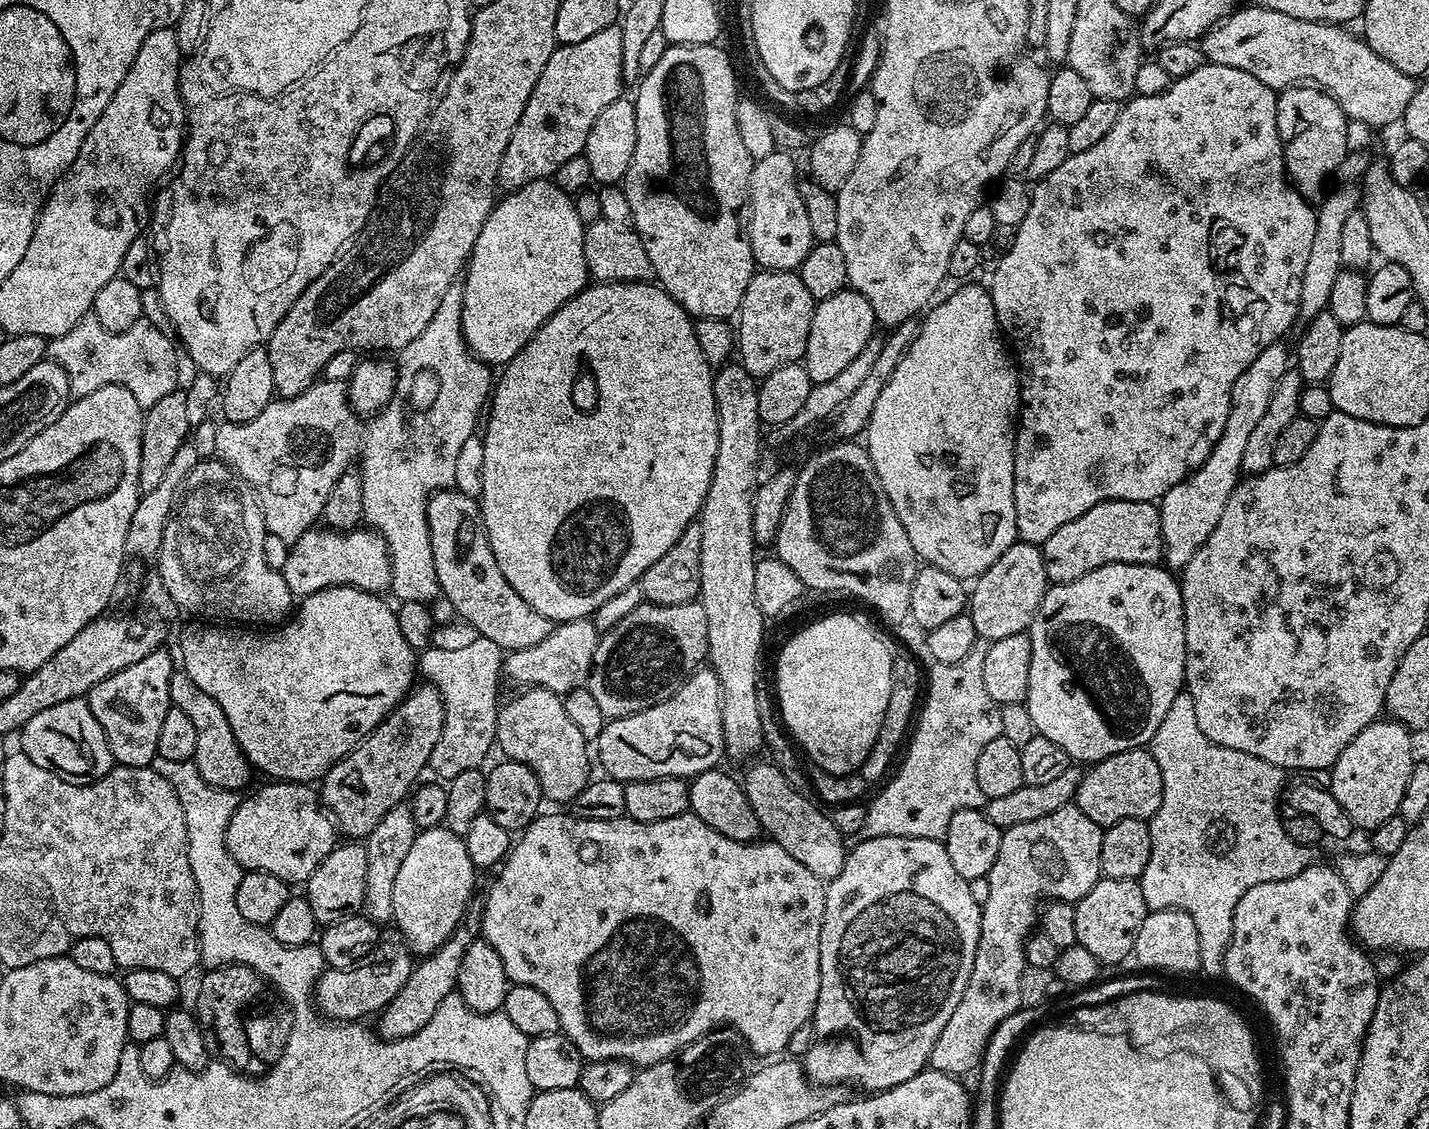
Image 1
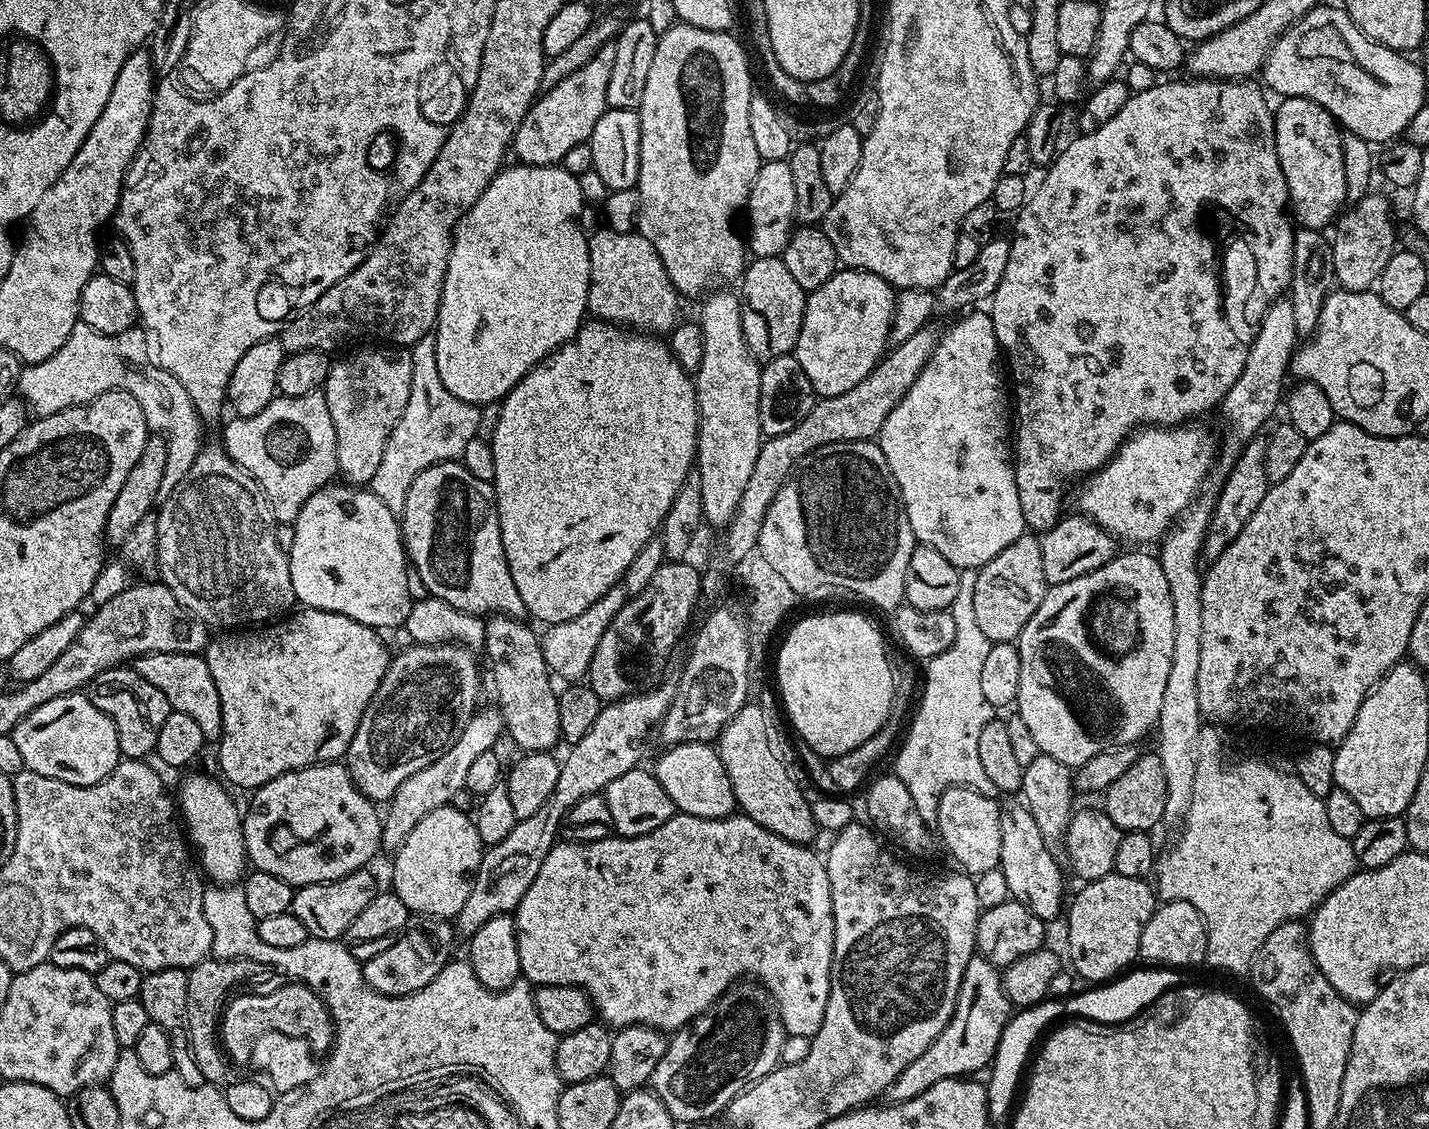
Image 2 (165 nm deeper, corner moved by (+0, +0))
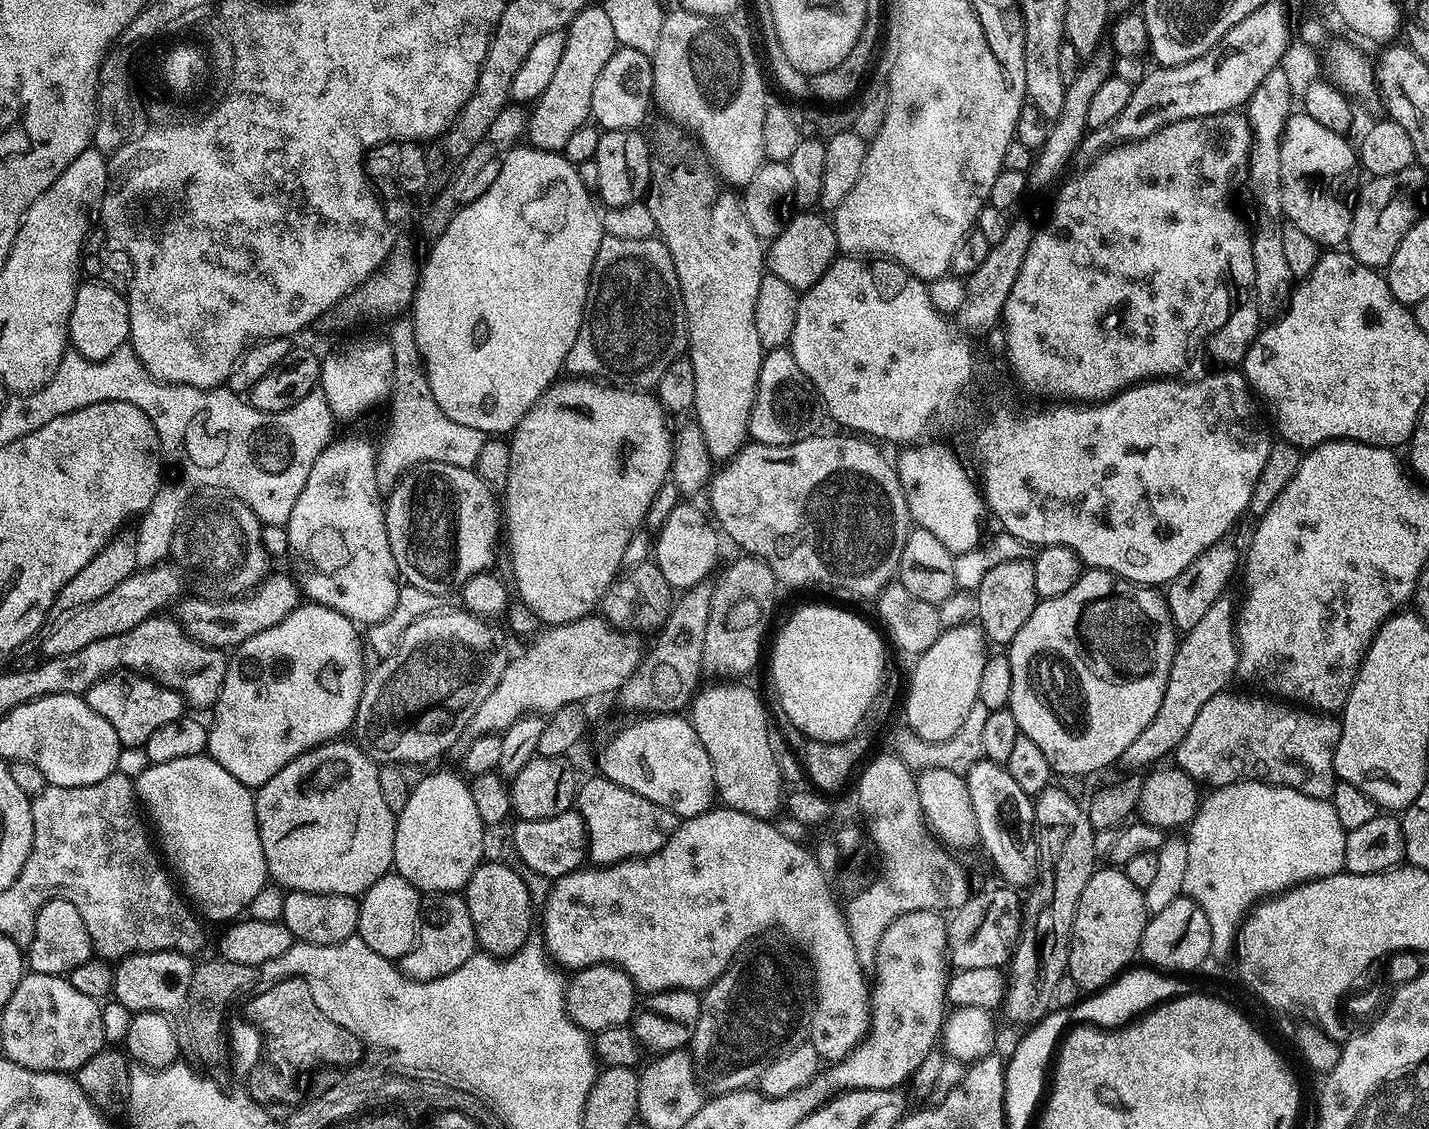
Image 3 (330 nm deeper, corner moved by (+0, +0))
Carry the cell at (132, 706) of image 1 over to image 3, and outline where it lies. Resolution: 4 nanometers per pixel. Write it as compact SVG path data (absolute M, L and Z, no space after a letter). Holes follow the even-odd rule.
M111 672L103 676L86 694L90 707L110 726L114 726L114 734L118 734L121 745L125 748L139 748L144 745L158 730L158 726L166 726L166 722L174 722L174 718L185 715L186 705L182 697L174 690L164 688L155 680L138 672Z

